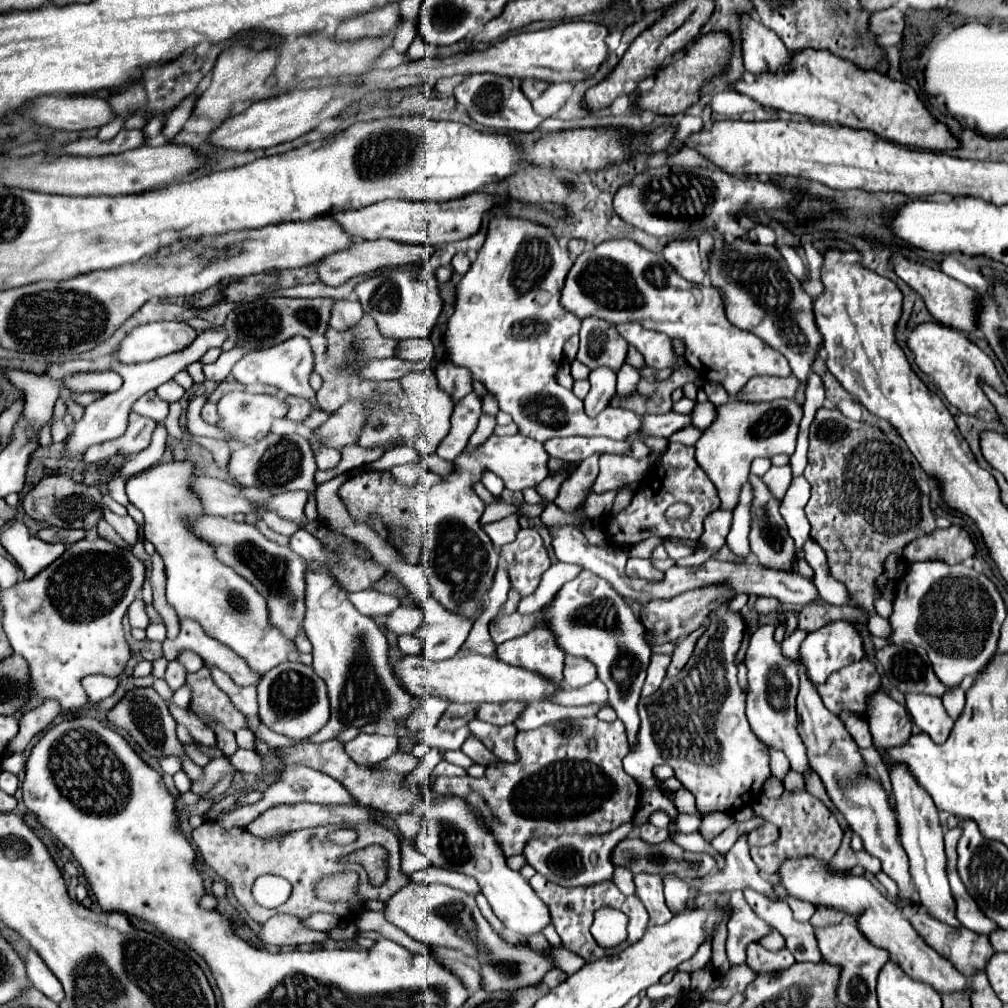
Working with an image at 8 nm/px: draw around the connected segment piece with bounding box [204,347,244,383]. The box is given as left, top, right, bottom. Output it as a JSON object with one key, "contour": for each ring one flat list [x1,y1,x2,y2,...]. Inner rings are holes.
{"contour":[[234,347,232,351,222,353,214,363,204,365,204,375,206,375,206,379,210,379,210,381,218,381,218,383,224,381,224,379,228,377,228,373,230,373,232,365,234,365,242,355,244,355,244,351,242,351,240,347]]}

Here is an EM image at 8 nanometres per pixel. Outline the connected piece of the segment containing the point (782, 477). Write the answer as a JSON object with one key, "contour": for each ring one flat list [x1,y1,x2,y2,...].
{"contour":[[784,465,784,467,770,467,766,471,766,475,762,477,764,485,768,487,768,491,772,493,774,499,782,501,784,493,788,491,790,487,790,481,792,481,792,469,790,465]]}

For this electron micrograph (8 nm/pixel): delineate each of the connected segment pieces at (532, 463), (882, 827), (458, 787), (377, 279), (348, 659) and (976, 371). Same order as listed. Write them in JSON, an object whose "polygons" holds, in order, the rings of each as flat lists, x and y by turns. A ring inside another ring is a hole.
{"polygons":[[[492,435,482,447,472,453,462,453,454,465,456,473,444,477,444,481,436,487,428,489,428,499,434,513,440,519,434,539,424,543,422,565,426,567,428,583,432,589,432,597,446,607,448,611,476,619,480,613,480,603,488,595,494,573,498,567,498,555,492,547,490,537,480,527,480,517,484,513,484,501,474,493,472,485,480,481,482,471,490,469,498,477,502,477,504,485,512,491,522,491,528,487,536,487,544,477,548,477,548,459,544,445,532,441,524,435,512,437,496,437]],[[800,665,800,679,802,679,802,687,800,687,800,697,796,699,796,711,798,711,798,721,800,721,798,733,806,745,808,763,820,775,830,799,834,801,838,811,846,817,850,829,862,837,864,849,870,855,878,857,882,861,882,871,898,883,900,897,902,897,902,901,898,905,906,907,908,899,910,899,908,857,900,845,898,821,888,803,886,791,882,789,882,785,878,781,874,781,872,777,866,775,866,767,864,767,866,763,862,761,862,757,858,753,856,741,850,737,850,733,846,731,840,717,834,715,832,711,824,709,824,703,816,691,816,687,812,687,812,683,808,681,802,665]],[[598,717,566,719,562,729,544,725,536,731,518,731,514,745,518,751,516,763,506,763,498,759,496,763,488,765,486,773,478,779,468,775,440,777,436,779,432,791,424,795,424,799,440,793,452,793,464,797,484,817,488,829,492,829,506,857,522,853,524,845,536,835,562,835,562,833,602,835,614,831,624,821,630,821,634,817,638,787,636,781,632,781,632,777,622,769,622,757,628,753,628,739,620,719,616,719,614,723,600,721],[588,737,594,737,598,743,594,751,590,751,584,743]],[[426,265,406,269,384,269,378,275,370,277,368,281,356,285,356,295,364,313,376,319,380,333,396,341,410,337,430,337,444,309,436,275,428,271]],[[306,569,306,613,304,613,304,631,314,647,314,671,326,681,332,715,326,727,322,727,308,741,324,743,334,739,336,733,346,727,362,727,366,723,376,723,390,717,396,723,404,723,414,709,420,711,422,703,414,695,406,693,400,685,390,661,386,637,374,619,362,615,350,601,348,591,330,575,328,569]],[[930,321,930,323,916,325,912,329,912,333,908,335,906,345,914,353,918,369,922,373,926,373,928,377,932,377,932,381,940,387,944,397,954,407,958,407,966,415,974,415,980,409,988,409,988,411,992,411,996,415,992,403,988,401,988,397,984,395,984,391,978,385,978,377,982,377,992,387,996,387,996,391,1006,393,1004,385,1002,385,1002,379,1000,379,992,359,978,345,974,345,966,335,958,333,952,327,946,327,946,325,940,325,936,321]]]}

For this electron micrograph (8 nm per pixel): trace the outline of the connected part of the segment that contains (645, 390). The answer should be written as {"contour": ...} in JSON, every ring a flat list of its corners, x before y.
{"contour":[[684,365,676,373,672,373,670,379,664,383,652,383,642,379,638,383,638,391,630,397,630,401,620,399,618,395,612,399,614,407,628,407,638,415,648,415,648,413,668,413,672,409,672,391,686,385,688,379,692,379,692,367]]}

